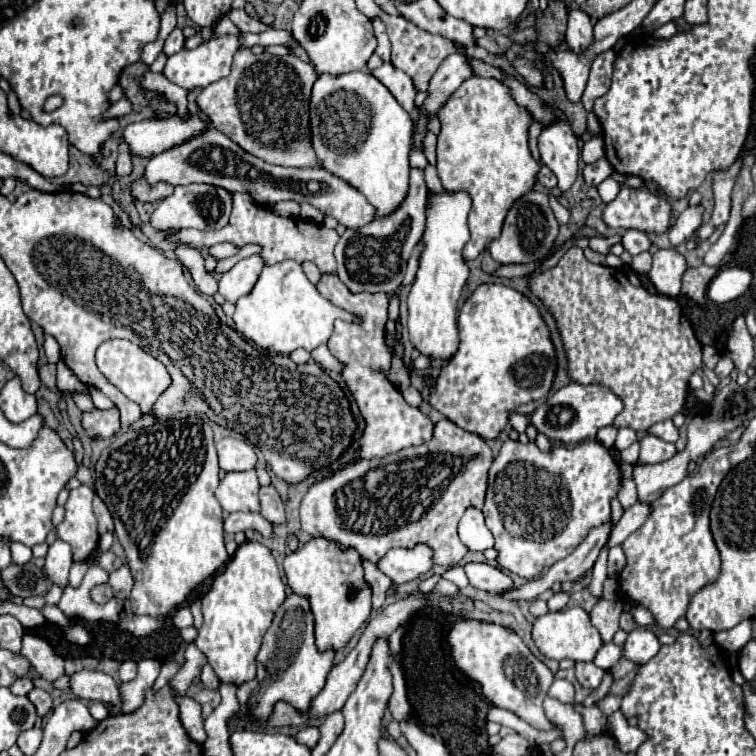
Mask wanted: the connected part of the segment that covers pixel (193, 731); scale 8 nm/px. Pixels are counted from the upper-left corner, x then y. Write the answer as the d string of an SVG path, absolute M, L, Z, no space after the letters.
M172 688L172 698L174 698L174 702L176 702L178 708L180 708L180 722L182 722L184 730L188 732L188 736L190 736L193 741L203 744L207 735L203 728L204 718L202 714L200 714L200 704L196 704L196 702L194 702L192 698L188 698L188 696L178 694L174 688Z

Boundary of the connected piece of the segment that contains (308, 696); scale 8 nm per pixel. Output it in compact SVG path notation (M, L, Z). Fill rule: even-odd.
M290 592L286 596L286 600L282 602L282 606L274 616L272 626L264 636L256 662L258 662L256 680L238 686L238 700L242 714L250 712L256 714L260 720L266 720L272 712L272 706L278 700L290 702L302 712L308 710L310 700L324 688L326 674L334 666L334 652L320 652L316 648L312 610L308 608L308 600L304 600L304 596L296 596L296 592Z

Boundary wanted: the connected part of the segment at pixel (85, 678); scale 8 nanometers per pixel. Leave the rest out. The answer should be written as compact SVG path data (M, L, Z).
M82 670L70 676L70 686L72 692L90 702L102 702L110 708L110 714L120 714L122 708L122 694L120 686L116 680L104 672L92 672L92 670Z

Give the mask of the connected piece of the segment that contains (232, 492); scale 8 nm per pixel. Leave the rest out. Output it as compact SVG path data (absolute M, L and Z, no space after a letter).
M254 470L228 472L216 488L216 498L224 512L258 512L258 490L260 484Z

